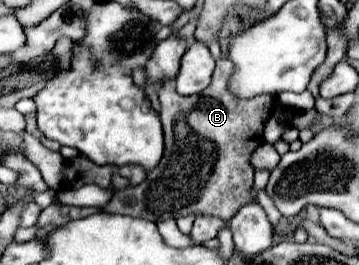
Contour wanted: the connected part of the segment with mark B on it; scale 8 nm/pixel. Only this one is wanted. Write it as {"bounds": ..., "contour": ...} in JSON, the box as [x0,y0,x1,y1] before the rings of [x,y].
{"bounds":[103,58,275,222],"contour":[[[219,58],[213,80],[201,92],[201,96],[177,94],[173,80],[163,80],[159,84],[159,114],[165,132],[165,154],[161,164],[149,172],[139,186],[117,190],[103,212],[153,222],[189,214],[213,214],[231,220],[233,214],[249,202],[249,190],[253,186],[253,168],[249,168],[249,156],[253,154],[253,148],[263,142],[263,120],[269,104],[275,98],[257,96],[253,100],[237,100],[227,90],[229,72],[233,72],[231,62]]]}

